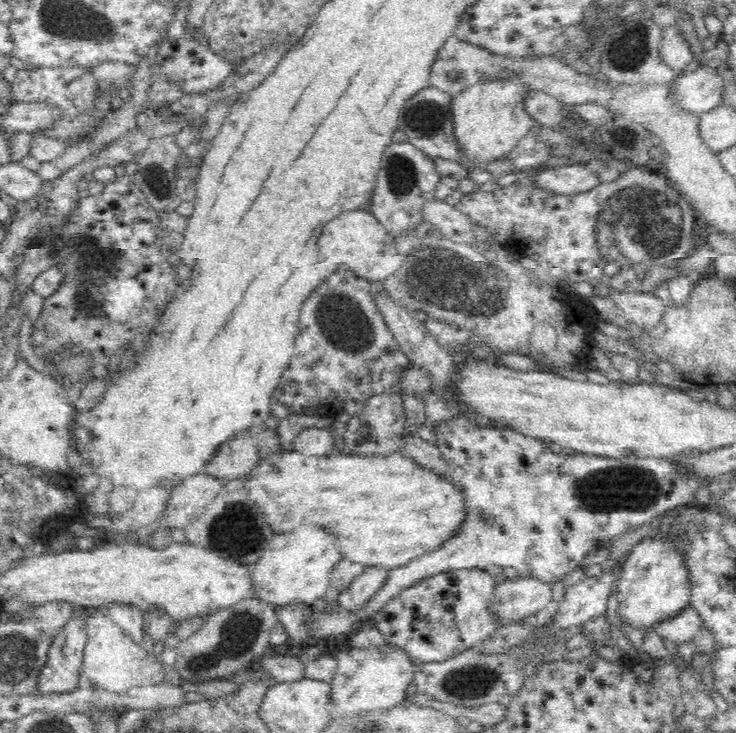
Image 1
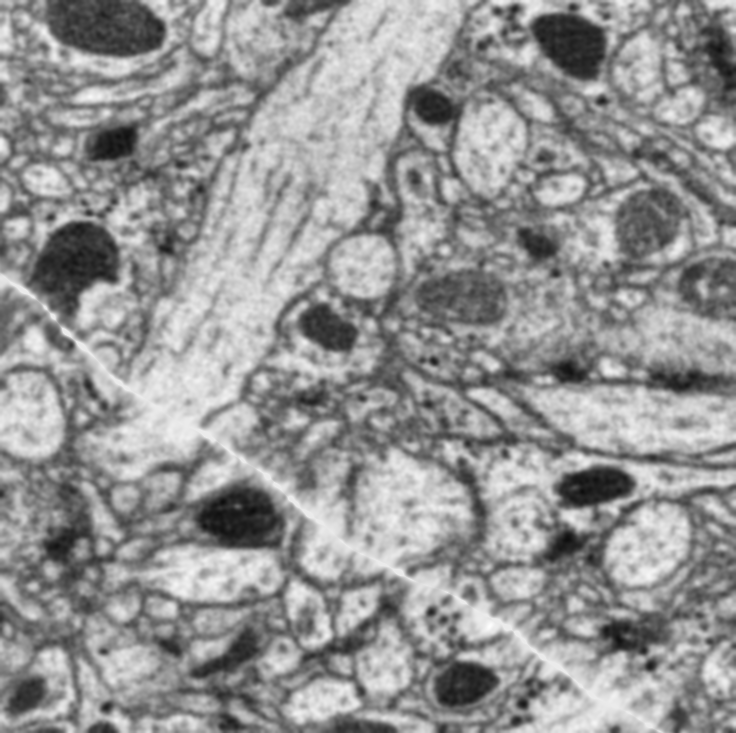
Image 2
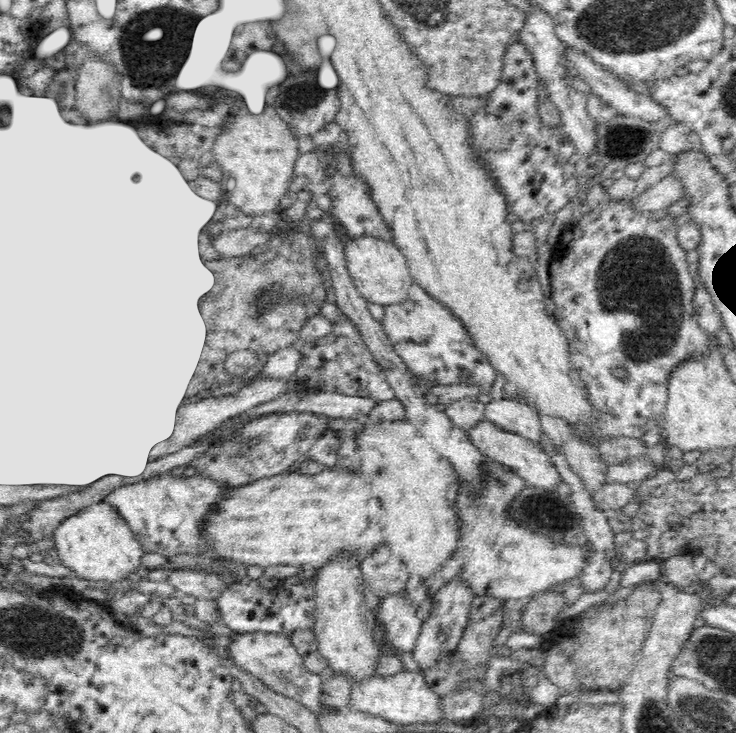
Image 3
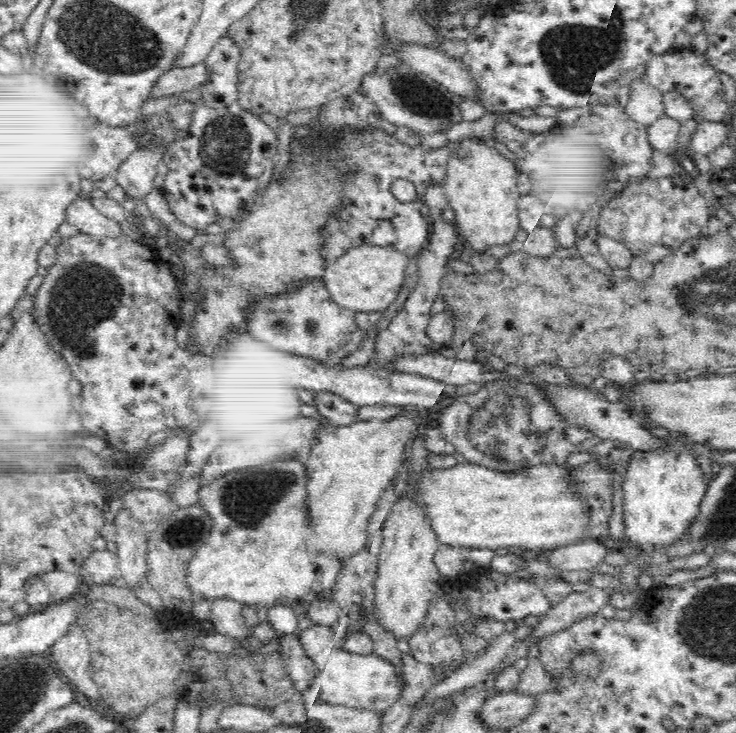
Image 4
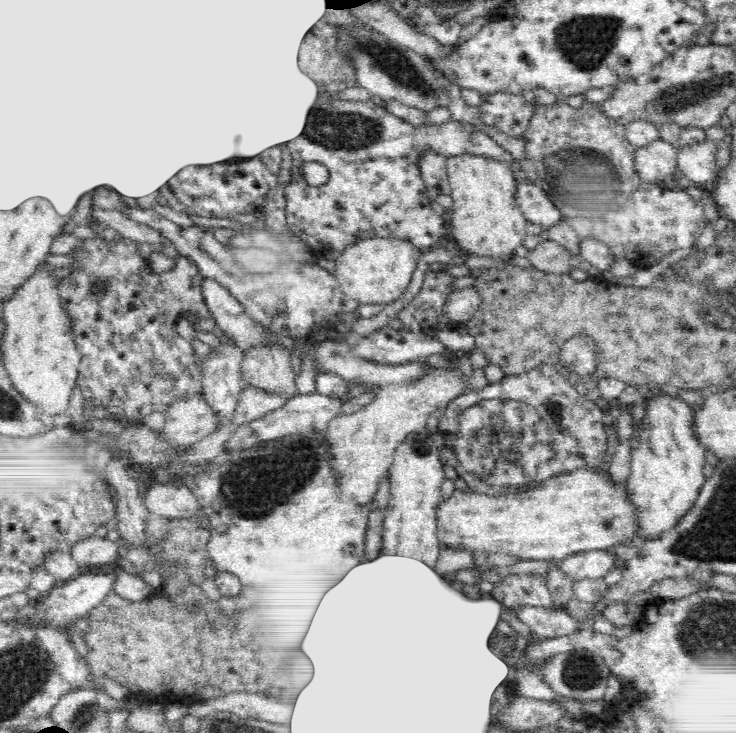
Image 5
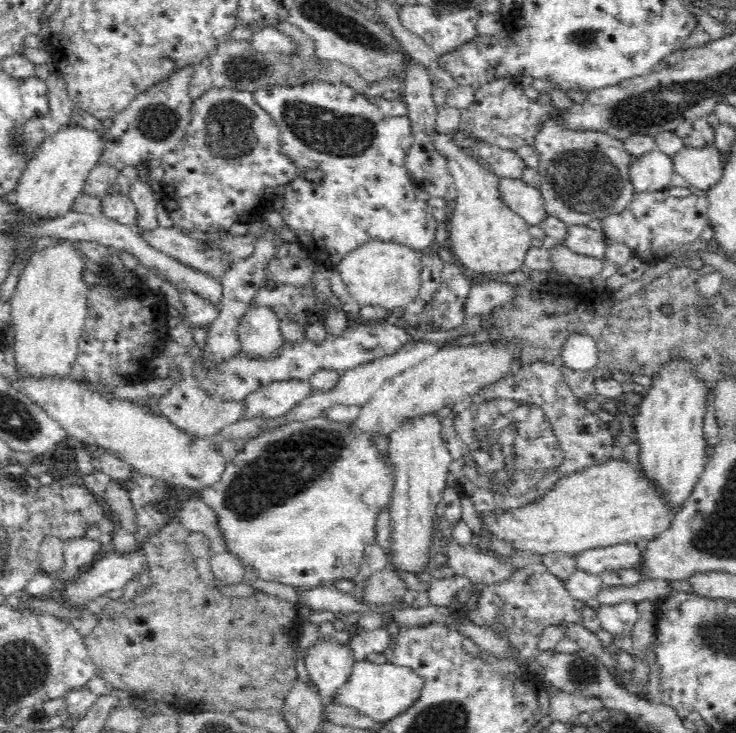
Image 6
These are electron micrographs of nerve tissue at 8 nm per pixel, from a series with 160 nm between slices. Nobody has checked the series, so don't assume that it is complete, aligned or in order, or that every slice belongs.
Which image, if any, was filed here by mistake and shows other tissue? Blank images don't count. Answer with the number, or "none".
none

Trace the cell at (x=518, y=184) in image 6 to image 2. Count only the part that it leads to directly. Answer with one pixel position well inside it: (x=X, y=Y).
(x=556, y=190)

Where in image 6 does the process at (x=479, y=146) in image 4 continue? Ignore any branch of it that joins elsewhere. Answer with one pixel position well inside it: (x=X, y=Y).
(x=487, y=234)

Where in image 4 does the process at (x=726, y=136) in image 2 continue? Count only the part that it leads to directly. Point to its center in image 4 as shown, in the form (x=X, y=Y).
(x=709, y=136)

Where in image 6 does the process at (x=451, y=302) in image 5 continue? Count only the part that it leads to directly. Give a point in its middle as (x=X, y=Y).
(x=484, y=297)

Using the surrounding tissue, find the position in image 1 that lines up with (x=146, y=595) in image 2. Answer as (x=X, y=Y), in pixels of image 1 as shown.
(x=146, y=590)

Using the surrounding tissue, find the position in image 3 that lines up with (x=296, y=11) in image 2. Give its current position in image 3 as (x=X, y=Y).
(x=438, y=8)

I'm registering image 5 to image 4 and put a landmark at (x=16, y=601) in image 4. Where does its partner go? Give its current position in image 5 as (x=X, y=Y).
(x=21, y=589)

